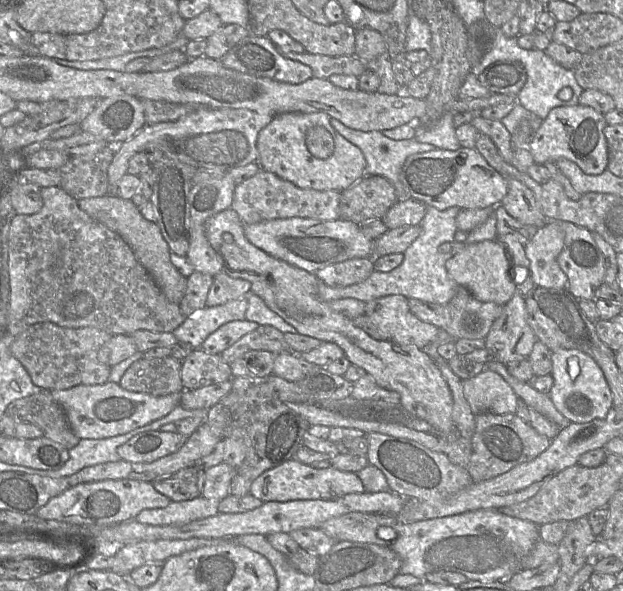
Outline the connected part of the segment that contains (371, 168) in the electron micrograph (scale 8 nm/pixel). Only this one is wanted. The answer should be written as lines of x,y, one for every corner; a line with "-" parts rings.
335,118
330,119
332,127
345,139
347,139
352,144
356,145
364,155
366,166
365,166
365,175
380,175
388,179
396,188
398,192
399,199
410,198
409,192
402,185
399,173
404,161
411,155
417,153
425,153
436,149
431,144
422,143
414,138
405,139
405,140
392,140
386,137
381,131
372,130
372,131
361,131
355,130
345,126
342,122

